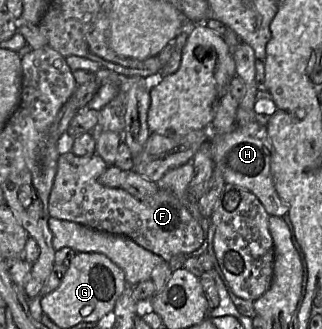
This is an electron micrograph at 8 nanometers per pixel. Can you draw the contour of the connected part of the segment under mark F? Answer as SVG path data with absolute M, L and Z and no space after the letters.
M68 139L58 144L60 156L57 171L48 199L50 217L81 224L83 226L105 231L114 235L132 239L139 246L160 256L166 262L180 254L190 254L197 250L205 241L202 226L180 200L170 191L158 189L156 194L147 200L138 200L121 188L108 188L99 182L100 176L109 165L96 153L90 156L77 156L71 150Z

